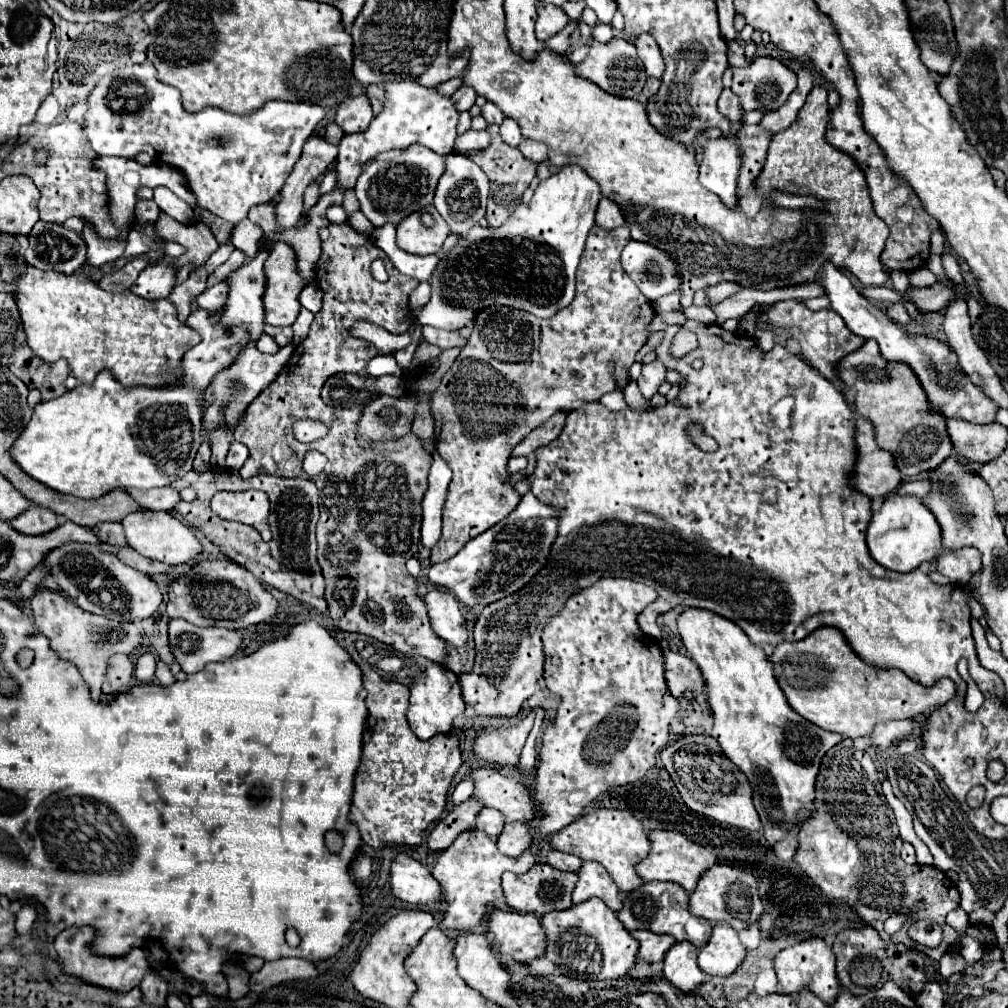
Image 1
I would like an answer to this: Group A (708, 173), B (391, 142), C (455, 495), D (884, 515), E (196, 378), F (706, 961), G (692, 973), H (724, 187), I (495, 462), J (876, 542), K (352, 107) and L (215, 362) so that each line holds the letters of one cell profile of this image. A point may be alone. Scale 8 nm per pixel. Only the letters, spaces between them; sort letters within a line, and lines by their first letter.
A H
B
C I
D J
E L
F
G
K

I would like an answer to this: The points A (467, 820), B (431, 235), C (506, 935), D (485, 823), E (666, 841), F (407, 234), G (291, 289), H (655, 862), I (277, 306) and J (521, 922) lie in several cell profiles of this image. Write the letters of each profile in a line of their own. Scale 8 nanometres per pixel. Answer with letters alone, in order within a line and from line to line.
A
B F
C J
D
E H
G I

